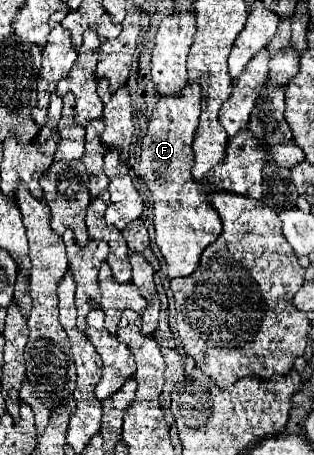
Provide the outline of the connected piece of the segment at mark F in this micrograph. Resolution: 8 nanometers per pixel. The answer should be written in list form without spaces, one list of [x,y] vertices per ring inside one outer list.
[[[191,83],[177,97],[159,97],[157,109],[151,117],[147,135],[141,141],[141,179],[147,183],[153,195],[153,223],[157,243],[163,249],[167,263],[167,277],[187,277],[197,265],[203,249],[219,237],[219,215],[207,203],[205,195],[199,193],[197,183],[191,181],[193,151],[191,141],[199,123],[201,109],[201,87]]]

